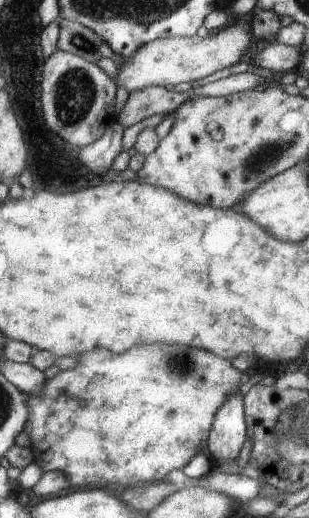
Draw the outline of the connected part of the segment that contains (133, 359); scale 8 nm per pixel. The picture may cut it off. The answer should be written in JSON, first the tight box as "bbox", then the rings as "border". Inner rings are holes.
{"bbox":[23,344,251,491],"border":[[[140,344],[140,346],[134,346],[132,350],[126,350],[124,354],[114,354],[110,350],[92,350],[88,354],[84,352],[82,356],[78,356],[78,360],[74,369],[63,370],[54,378],[47,379],[45,388],[40,395],[27,397],[30,417],[28,417],[28,422],[24,425],[23,430],[28,433],[33,460],[42,467],[44,473],[59,470],[68,477],[71,485],[92,486],[92,488],[112,487],[116,491],[122,491],[124,486],[134,486],[138,482],[162,481],[165,480],[169,472],[176,470],[176,468],[183,469],[193,456],[199,454],[198,448],[206,446],[215,416],[227,398],[236,393],[240,386],[248,382],[251,377],[232,367],[232,363],[228,360],[222,360],[220,356],[212,354],[212,351],[206,352],[205,350],[196,350],[196,348],[188,348],[188,346],[176,346],[176,344]]]}

